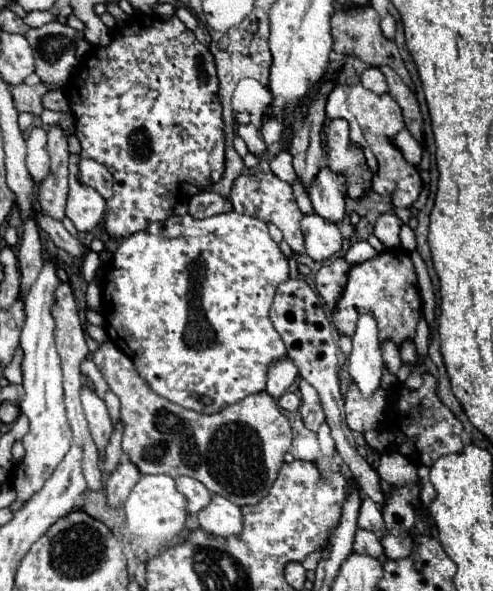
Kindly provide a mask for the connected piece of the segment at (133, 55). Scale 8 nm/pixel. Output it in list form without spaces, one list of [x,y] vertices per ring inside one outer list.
[[[157,16],[143,18],[139,22],[133,22],[131,26],[121,28],[121,34],[117,38],[113,38],[109,46],[99,48],[95,52],[95,56],[87,60],[85,68],[87,68],[85,82],[81,80],[82,84],[75,84],[69,90],[71,110],[76,118],[75,134],[81,142],[81,158],[91,158],[95,162],[105,164],[115,178],[113,198],[107,200],[107,210],[105,210],[105,220],[103,220],[105,230],[111,238],[125,238],[139,230],[145,230],[151,222],[167,220],[173,214],[173,208],[177,204],[177,194],[179,194],[181,184],[189,182],[189,184],[197,184],[199,188],[207,188],[209,182],[213,186],[221,180],[223,170],[225,170],[225,134],[223,134],[223,120],[221,120],[221,102],[217,98],[219,80],[217,80],[217,72],[215,72],[215,60],[213,60],[211,52],[203,44],[197,42],[195,34],[191,30],[187,30],[185,24],[177,16],[167,18],[167,20],[161,20]]]

